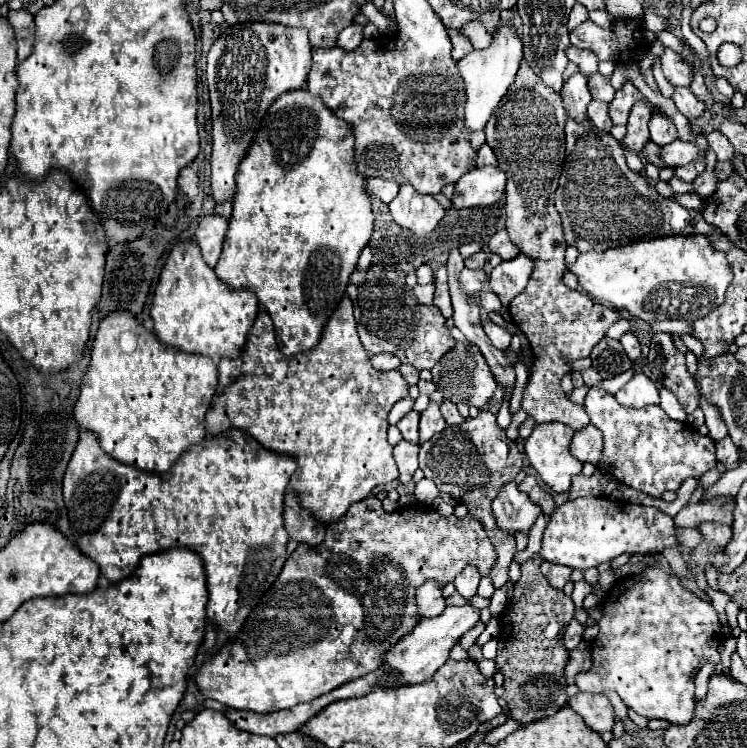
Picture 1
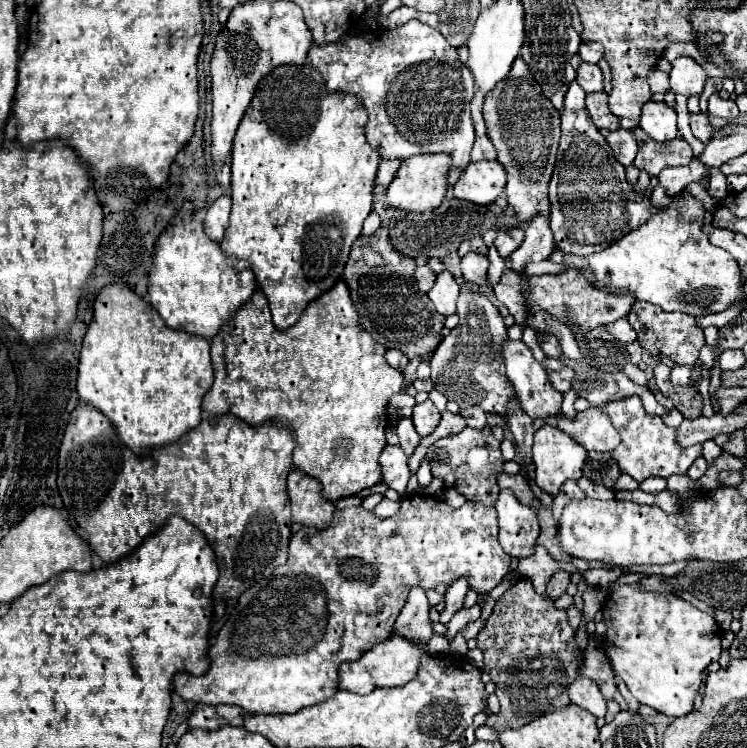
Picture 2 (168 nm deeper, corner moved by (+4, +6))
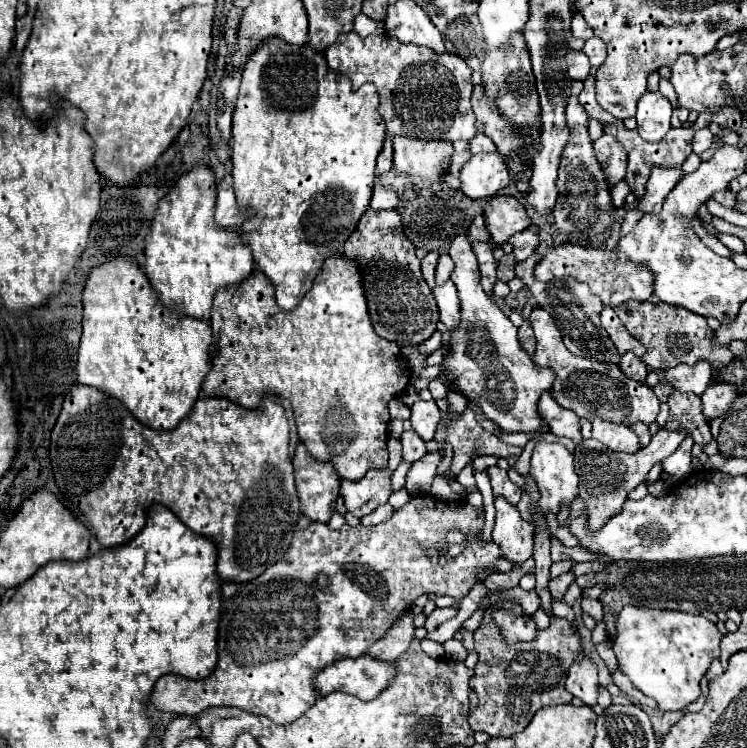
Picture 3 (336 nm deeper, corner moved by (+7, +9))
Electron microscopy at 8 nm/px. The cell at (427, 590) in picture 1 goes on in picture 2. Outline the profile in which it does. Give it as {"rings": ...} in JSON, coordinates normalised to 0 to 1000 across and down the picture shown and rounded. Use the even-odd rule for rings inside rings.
{"rings":[[[554,783],[546,794],[544,810],[538,813],[527,845],[535,850],[544,850],[554,858],[573,858],[578,853],[578,829],[576,829],[576,805],[570,799],[570,789],[562,783]]]}

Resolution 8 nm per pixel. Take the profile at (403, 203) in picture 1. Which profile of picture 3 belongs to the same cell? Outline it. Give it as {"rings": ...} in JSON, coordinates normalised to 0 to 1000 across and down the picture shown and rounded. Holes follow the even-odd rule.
{"rings":[[[550,183],[526,186],[526,221],[537,231],[561,234],[566,239],[593,237],[593,223],[601,221],[606,207],[604,189],[561,189]]]}

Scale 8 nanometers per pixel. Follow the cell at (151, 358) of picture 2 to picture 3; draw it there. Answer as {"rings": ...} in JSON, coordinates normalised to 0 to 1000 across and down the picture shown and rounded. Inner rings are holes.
{"rings":[[[157,344],[122,360],[111,386],[111,448],[103,469],[103,509],[157,531],[191,568],[207,576],[229,576],[253,555],[269,525],[272,507],[282,496],[282,461],[282,434],[224,413],[175,344]]]}

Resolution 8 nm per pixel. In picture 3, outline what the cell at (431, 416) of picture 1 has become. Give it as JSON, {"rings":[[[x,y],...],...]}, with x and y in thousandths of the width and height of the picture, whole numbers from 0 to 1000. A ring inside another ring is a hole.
{"rings":[[[558,536],[550,544],[550,568],[553,576],[566,587],[566,590],[577,590],[585,568],[588,568],[588,547],[582,541],[582,536]]]}

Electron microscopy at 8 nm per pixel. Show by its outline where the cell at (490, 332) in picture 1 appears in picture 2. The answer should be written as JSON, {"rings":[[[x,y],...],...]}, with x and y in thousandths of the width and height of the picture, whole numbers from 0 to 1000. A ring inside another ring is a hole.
{"rings":[[[672,455],[672,476],[677,487],[677,500],[683,513],[688,513],[688,521],[693,524],[693,537],[699,540],[699,548],[710,559],[731,559],[736,553],[747,553],[752,543],[752,527],[736,513],[731,495],[718,484],[712,476],[712,468],[699,455]]]}

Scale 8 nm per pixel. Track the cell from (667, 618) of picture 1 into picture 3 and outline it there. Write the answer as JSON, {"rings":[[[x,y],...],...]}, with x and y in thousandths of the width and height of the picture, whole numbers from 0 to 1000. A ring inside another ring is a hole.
{"rings":[[[834,811],[826,825],[826,854],[821,870],[829,894],[866,932],[874,932],[888,951],[909,951],[936,929],[936,910],[954,881],[963,878],[965,846],[949,828],[914,817],[880,817]]]}

